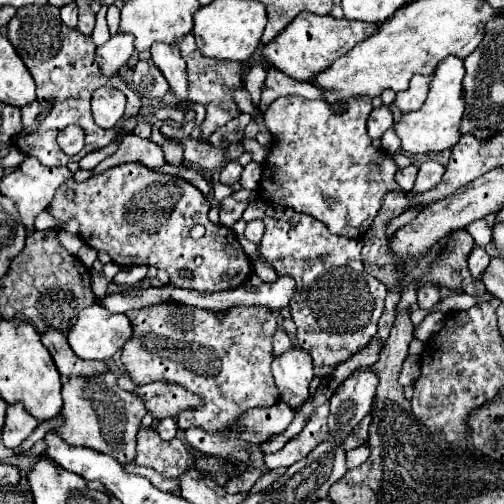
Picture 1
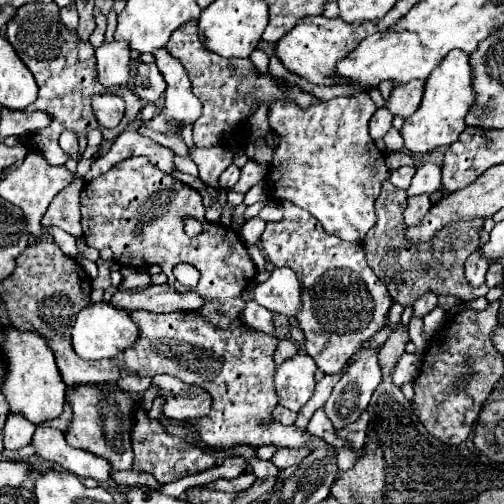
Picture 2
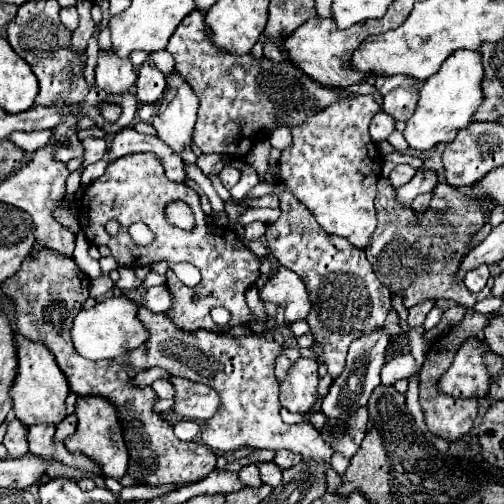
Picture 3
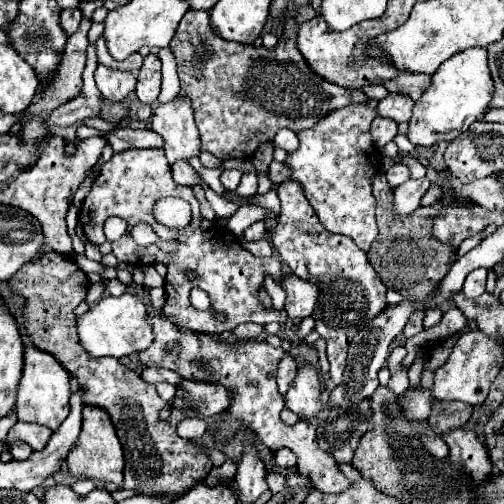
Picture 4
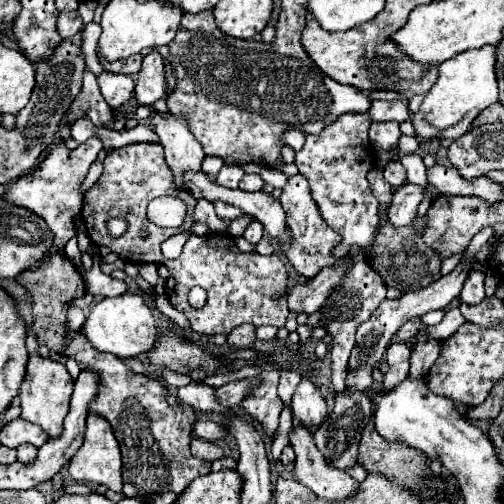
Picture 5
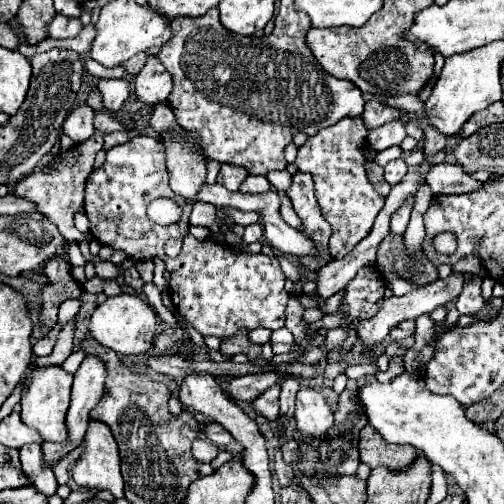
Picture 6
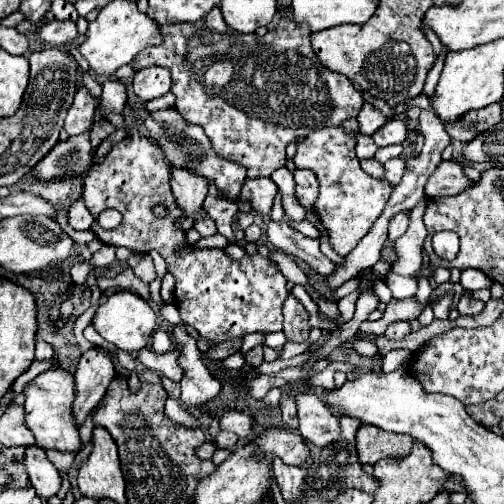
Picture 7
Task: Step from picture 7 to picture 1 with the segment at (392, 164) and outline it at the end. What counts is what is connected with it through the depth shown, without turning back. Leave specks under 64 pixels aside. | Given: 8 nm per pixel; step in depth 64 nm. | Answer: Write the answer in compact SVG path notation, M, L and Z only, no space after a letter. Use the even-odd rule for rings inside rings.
M412 164L408 168L402 168L396 172L396 184L404 190L404 192L410 192L412 190L412 184L414 184L414 178L416 178L416 172L418 168Z

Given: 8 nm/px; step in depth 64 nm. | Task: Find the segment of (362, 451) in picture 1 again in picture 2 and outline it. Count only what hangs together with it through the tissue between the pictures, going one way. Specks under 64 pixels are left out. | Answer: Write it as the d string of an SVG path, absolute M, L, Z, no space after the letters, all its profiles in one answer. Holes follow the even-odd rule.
M348 448L338 450L338 454L336 454L336 464L338 464L338 470L340 470L340 472L344 472L344 470L352 468L352 466L354 466L354 462L356 462L356 458L358 458L360 454L362 454L362 452L350 452L350 454L348 454Z

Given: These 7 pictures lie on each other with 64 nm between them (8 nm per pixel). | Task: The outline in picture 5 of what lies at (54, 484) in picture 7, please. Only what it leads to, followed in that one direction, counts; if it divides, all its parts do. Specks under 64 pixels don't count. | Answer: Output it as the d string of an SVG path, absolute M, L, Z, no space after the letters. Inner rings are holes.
M22 444L18 448L18 462L22 462L22 464L32 464L36 460L36 456L38 456L38 448L34 448L32 444Z

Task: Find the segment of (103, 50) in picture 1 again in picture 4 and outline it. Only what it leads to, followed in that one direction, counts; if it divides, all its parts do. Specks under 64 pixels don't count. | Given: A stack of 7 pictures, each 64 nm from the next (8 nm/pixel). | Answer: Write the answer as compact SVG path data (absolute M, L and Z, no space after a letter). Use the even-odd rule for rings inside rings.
M98 66L96 84L108 102L122 102L136 88L136 78L128 72L112 72L110 68Z

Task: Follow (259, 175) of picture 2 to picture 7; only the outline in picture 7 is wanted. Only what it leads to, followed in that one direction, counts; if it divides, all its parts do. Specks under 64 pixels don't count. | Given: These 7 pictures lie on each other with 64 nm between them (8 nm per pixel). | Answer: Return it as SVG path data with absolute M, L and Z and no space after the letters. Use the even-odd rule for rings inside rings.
M256 178L256 180L244 180L240 202L248 202L252 206L254 214L268 216L272 212L272 204L278 190L276 184L270 178Z

